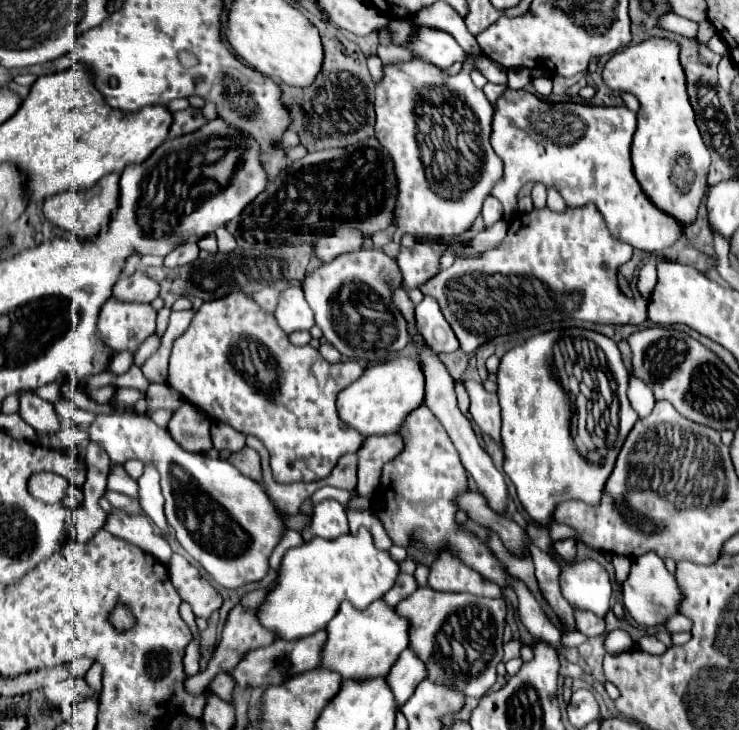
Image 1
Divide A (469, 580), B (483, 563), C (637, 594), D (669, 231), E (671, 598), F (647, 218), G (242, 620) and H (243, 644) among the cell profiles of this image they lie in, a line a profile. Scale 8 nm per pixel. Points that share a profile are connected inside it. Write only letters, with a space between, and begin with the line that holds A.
A
B
C E
D F
G H

